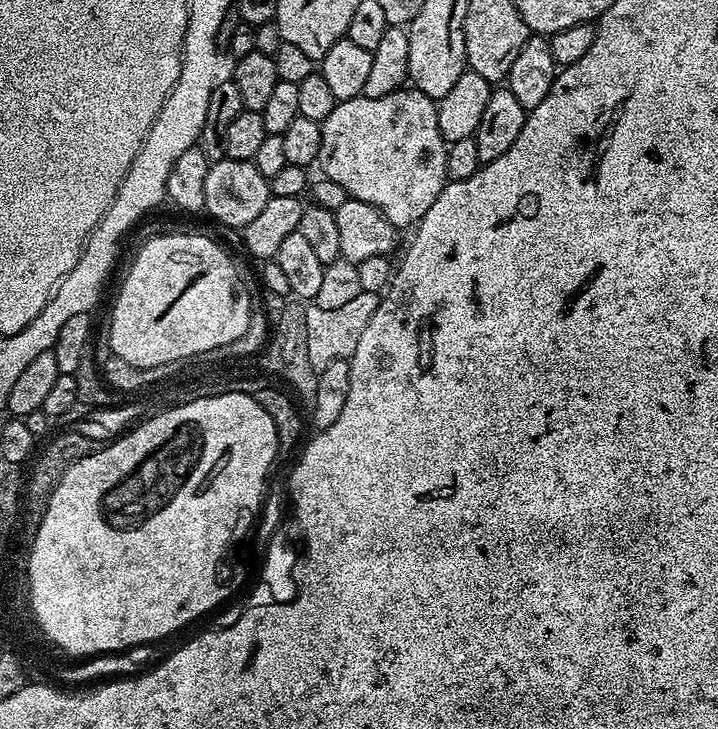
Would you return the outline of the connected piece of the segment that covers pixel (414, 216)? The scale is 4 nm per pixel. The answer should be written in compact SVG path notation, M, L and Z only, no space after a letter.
M411 86L386 94L386 98L366 98L361 94L352 100L339 101L320 126L322 146L318 168L324 171L321 172L323 179L338 182L349 198L377 208L397 230L411 229L419 224L449 181L446 170L448 144L438 130L436 106L437 101Z

